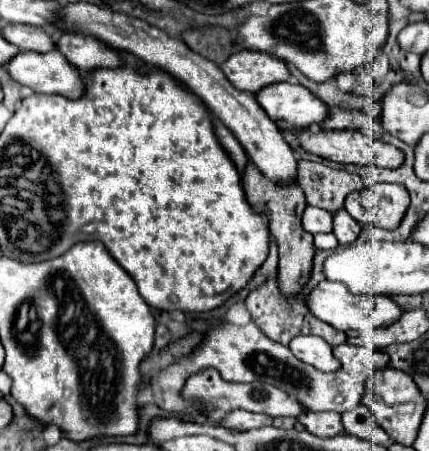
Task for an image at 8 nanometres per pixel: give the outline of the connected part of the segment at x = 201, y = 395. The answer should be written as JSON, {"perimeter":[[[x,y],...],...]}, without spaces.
{"perimeter":[[[208,368],[208,370],[202,370],[202,372],[196,372],[192,374],[186,384],[184,384],[184,390],[182,390],[184,398],[192,398],[192,400],[200,400],[206,404],[206,416],[218,424],[224,414],[228,414],[230,410],[248,410],[248,412],[258,412],[258,414],[266,414],[270,418],[278,418],[278,416],[292,416],[292,418],[298,418],[302,412],[304,412],[304,406],[290,398],[284,390],[272,386],[272,384],[262,384],[262,382],[254,382],[254,384],[234,384],[234,382],[224,382],[220,378],[220,374],[216,374],[216,370]]]}

